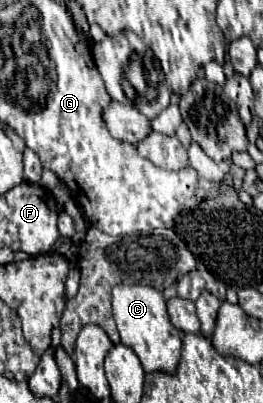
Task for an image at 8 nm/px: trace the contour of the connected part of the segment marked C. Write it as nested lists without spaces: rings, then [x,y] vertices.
[[[116,285],[112,289],[112,311],[122,345],[130,347],[138,355],[146,373],[176,373],[182,351],[182,333],[170,323],[166,301],[160,291],[146,285]]]

